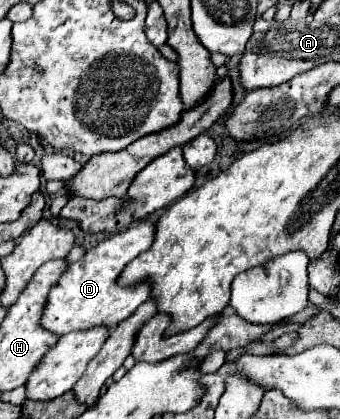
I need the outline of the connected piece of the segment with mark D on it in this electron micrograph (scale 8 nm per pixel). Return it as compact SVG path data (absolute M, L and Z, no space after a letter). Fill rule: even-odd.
M139 221L133 227L129 227L123 233L117 233L105 241L101 241L97 247L85 253L81 263L73 263L67 267L63 277L59 279L57 285L51 287L51 293L47 297L47 305L41 315L41 325L43 329L55 333L55 335L65 335L71 331L83 331L91 329L95 325L103 325L113 329L135 309L147 301L149 297L149 287L145 283L135 285L135 287L121 287L117 283L117 277L125 269L127 263L131 263L139 253L147 251L153 243L153 223Z

